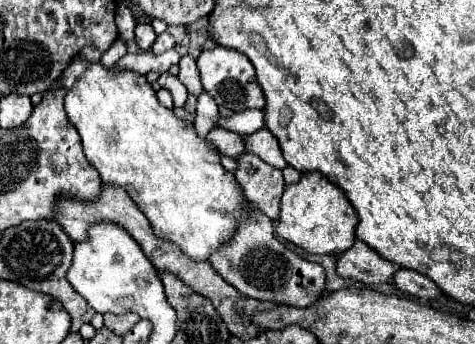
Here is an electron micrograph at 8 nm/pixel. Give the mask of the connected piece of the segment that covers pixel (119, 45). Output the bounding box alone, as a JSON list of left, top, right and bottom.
[102,40,128,68]

